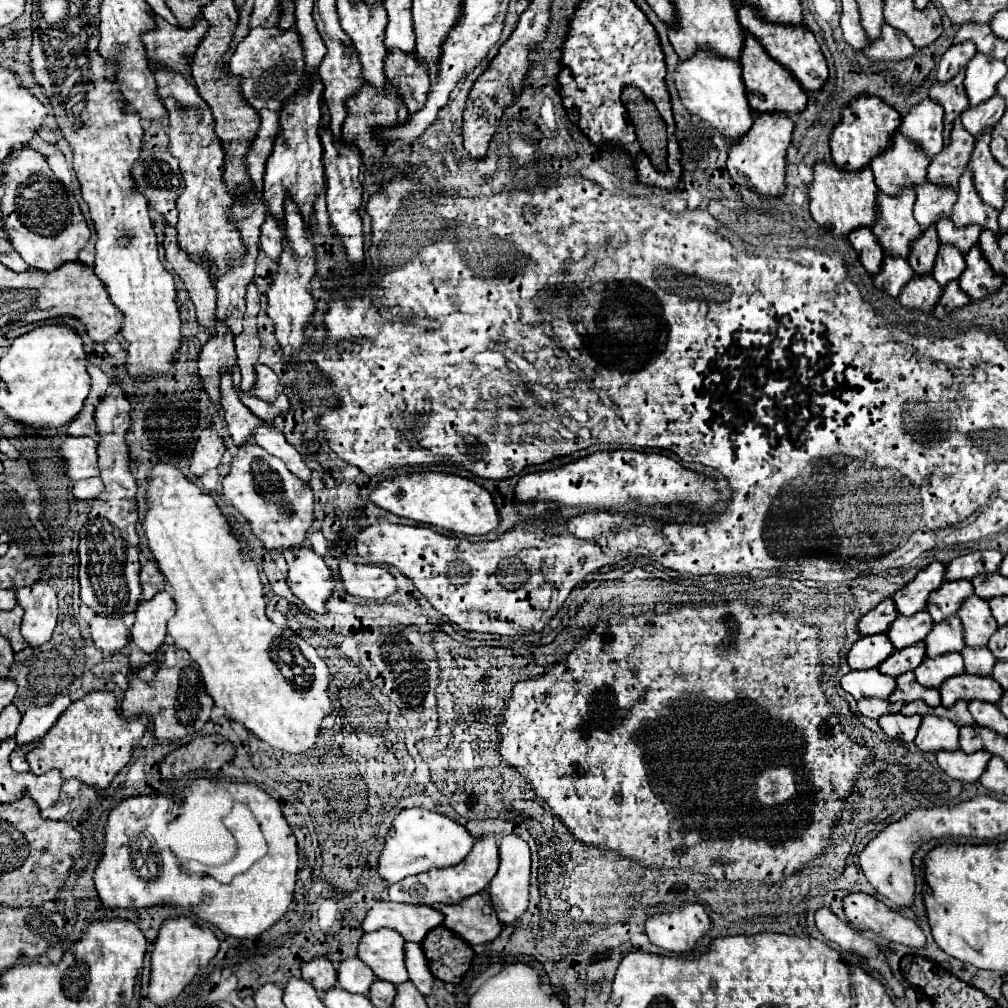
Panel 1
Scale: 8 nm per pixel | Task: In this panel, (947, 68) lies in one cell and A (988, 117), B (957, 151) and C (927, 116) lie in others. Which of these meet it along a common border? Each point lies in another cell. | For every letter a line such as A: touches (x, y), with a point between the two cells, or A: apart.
A: apart
B: apart
C: apart

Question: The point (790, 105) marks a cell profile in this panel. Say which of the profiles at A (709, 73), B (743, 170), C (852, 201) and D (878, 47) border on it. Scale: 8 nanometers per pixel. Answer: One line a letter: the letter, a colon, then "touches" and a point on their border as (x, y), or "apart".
A: touches (745, 90)
B: touches (774, 113)
C: apart
D: apart

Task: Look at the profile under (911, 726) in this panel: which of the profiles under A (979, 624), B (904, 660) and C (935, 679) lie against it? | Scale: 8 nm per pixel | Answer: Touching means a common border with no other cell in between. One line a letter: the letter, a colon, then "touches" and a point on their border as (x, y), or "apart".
A: apart
B: apart
C: apart

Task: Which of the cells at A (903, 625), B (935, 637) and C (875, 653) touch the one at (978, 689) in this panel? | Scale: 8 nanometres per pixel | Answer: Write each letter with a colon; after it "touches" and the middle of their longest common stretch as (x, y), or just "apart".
A: apart
B: apart
C: apart

